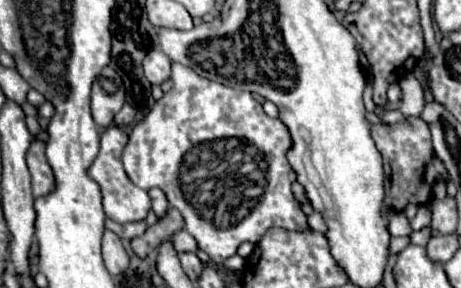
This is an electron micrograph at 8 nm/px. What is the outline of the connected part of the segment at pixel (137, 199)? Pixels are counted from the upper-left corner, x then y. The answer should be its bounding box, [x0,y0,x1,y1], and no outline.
[89,126,151,222]

